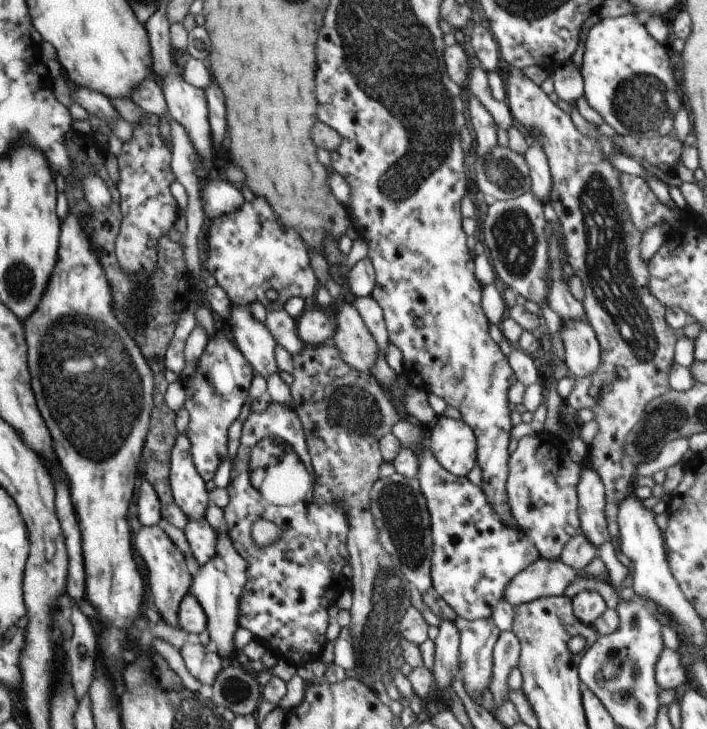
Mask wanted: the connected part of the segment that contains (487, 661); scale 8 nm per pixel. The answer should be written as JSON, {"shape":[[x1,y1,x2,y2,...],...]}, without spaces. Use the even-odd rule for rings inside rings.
{"shape":[[457,617,454,621,456,628,459,632,459,651,460,651,460,670,463,674,463,683,464,688,466,689,468,695,472,697,472,699,476,700,476,694,484,688,488,688,491,683,493,677,493,650,500,636,501,630,494,624,494,621,491,617,481,618,476,620,466,620,462,617]]}

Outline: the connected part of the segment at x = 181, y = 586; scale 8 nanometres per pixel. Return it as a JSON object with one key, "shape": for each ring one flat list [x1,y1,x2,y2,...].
{"shape":[[160,525,142,527,138,533,138,552,148,566,148,584,154,596,154,606,160,610,161,619,170,626,179,626,178,611,182,599,189,594,193,576,188,571,183,552,174,545]]}

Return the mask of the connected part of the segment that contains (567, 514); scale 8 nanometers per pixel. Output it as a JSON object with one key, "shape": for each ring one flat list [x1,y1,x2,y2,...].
{"shape":[[546,431,526,435,509,458,506,483,509,505,517,526,528,535,542,559,558,559,566,543,581,530,577,486,582,465,568,458,567,448]]}

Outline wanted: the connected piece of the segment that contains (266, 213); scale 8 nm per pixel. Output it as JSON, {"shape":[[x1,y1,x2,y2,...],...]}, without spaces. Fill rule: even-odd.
{"shape":[[256,198,236,212,212,218,208,232,210,250,206,268,235,305,258,301,266,305,267,310,270,307,284,309,289,298,306,299,316,294,320,284,310,267,305,242,296,232,280,228,266,200],[268,290,274,290,278,299,269,301,265,295]]}

